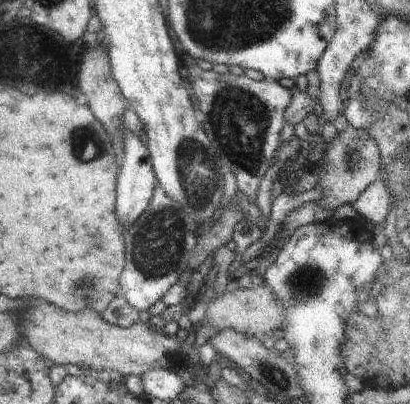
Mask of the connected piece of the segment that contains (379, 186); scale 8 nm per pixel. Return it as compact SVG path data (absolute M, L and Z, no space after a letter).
M382 180L372 183L364 194L351 204L357 214L361 214L372 224L383 224L391 209L392 196Z

